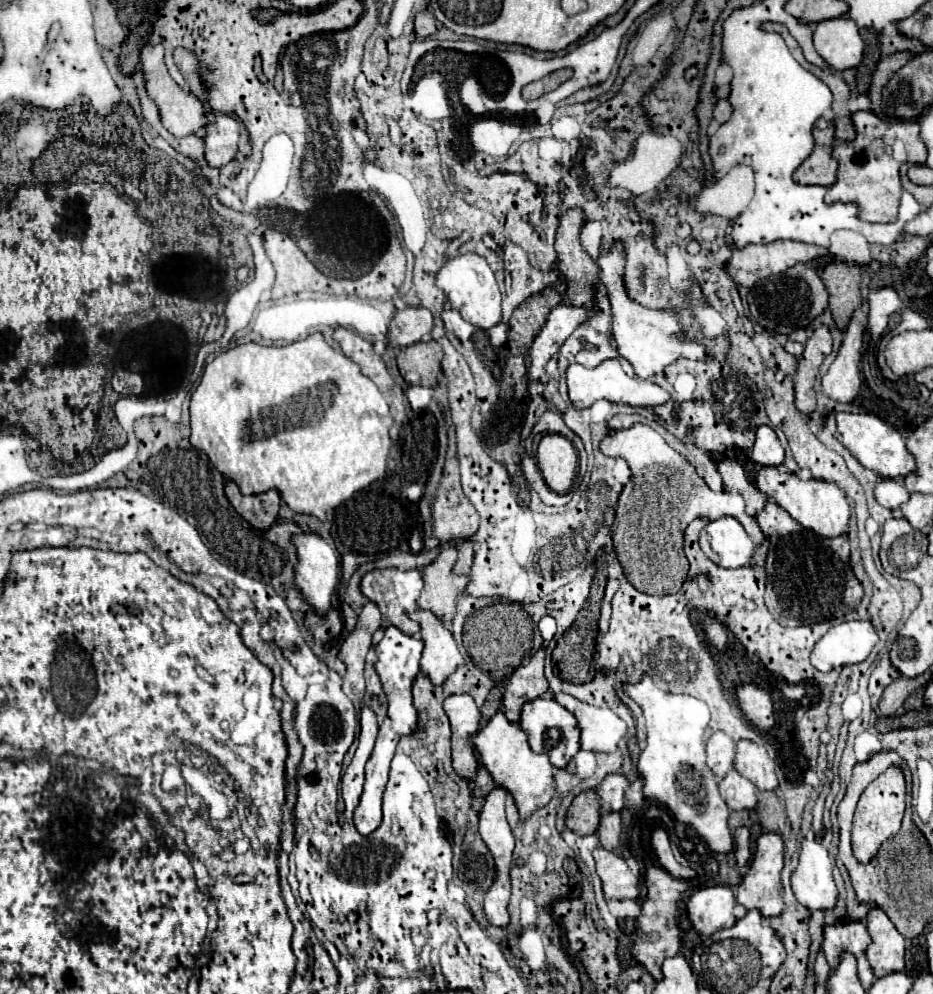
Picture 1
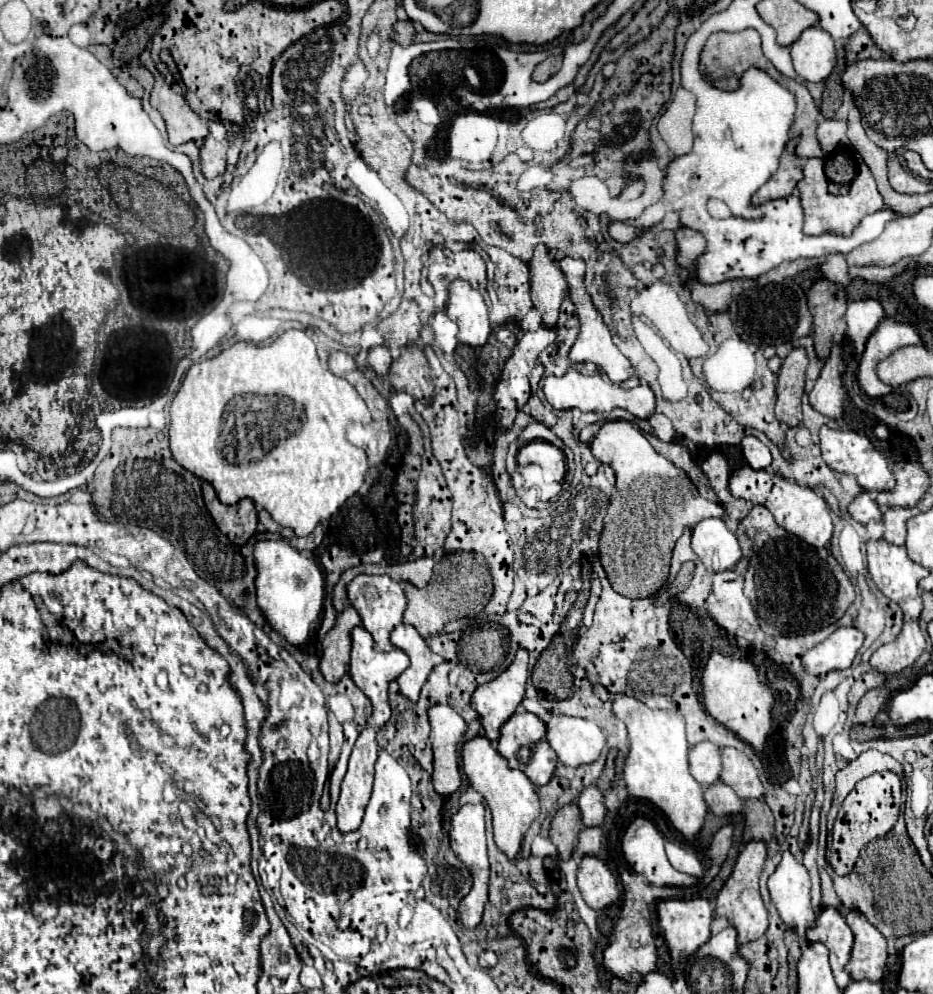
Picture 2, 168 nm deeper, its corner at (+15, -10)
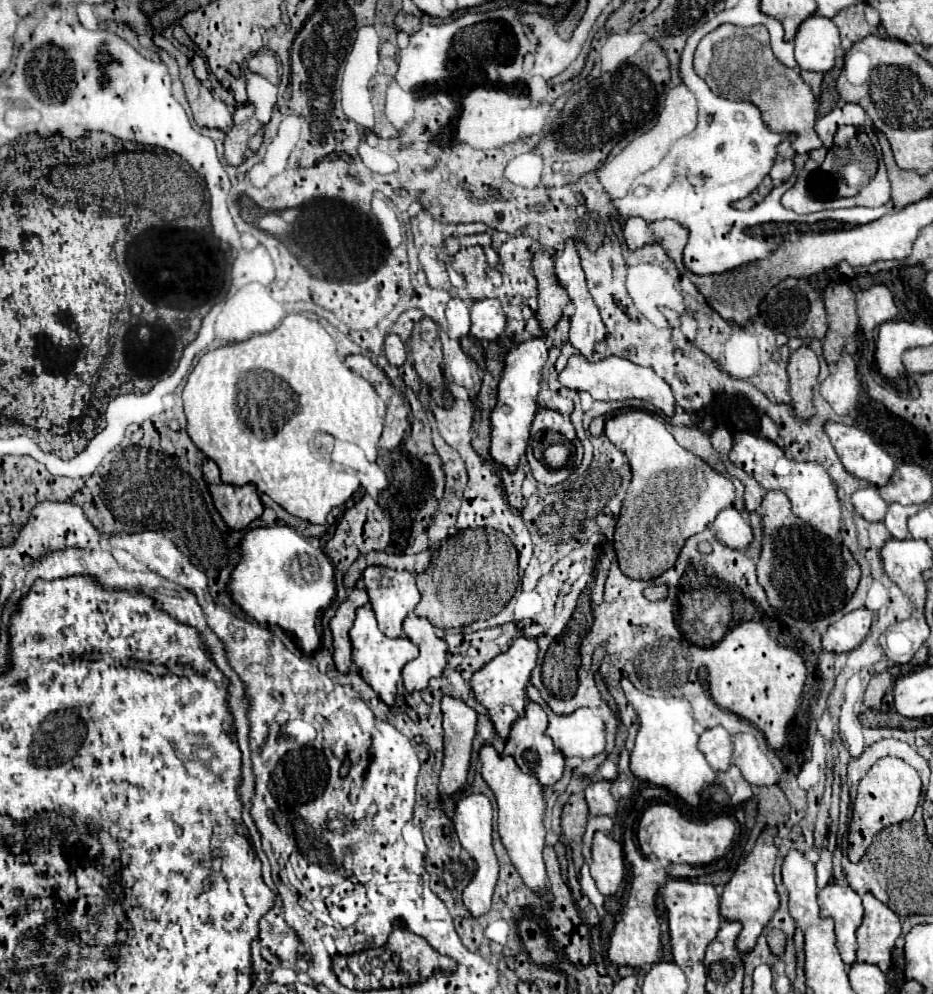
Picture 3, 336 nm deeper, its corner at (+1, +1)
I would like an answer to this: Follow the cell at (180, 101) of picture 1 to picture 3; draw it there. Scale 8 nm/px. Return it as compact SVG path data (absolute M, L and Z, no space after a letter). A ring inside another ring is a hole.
M155 34L153 40L155 40L157 48L167 50L177 60L179 70L181 70L181 80L185 86L185 94L187 94L187 100L195 114L195 122L205 128L219 128L219 130L227 132L227 128L231 128L231 124L233 124L233 108L229 108L225 102L213 98L211 90L205 88L199 78L195 78L189 58L181 50L177 50L167 38L163 38L161 34Z

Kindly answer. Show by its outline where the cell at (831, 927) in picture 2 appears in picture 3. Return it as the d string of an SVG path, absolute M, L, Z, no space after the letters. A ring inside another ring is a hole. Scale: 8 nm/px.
M827 884L819 890L817 902L823 916L831 916L835 920L835 936L837 950L841 960L851 966L855 962L855 930L863 920L863 904L861 896L849 886Z

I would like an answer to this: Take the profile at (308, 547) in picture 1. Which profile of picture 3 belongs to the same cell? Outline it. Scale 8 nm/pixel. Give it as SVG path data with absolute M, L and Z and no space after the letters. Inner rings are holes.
M275 524L275 526L261 526L249 530L243 540L239 542L237 550L241 552L241 562L233 568L229 584L227 584L227 594L229 598L243 610L247 612L255 622L263 624L275 624L281 626L287 634L291 634L297 642L297 646L305 654L313 654L321 642L319 634L315 628L315 620L321 608L327 608L335 596L335 582L333 582L333 564L327 558L323 549L313 546L311 540L303 538L297 534L293 528L285 524Z

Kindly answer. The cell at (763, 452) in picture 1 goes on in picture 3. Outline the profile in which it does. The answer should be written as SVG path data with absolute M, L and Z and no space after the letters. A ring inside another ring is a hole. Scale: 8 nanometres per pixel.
M765 414L763 418L761 418L761 432L763 432L763 436L767 436L769 440L775 440L779 434L777 434L777 426L775 426L775 422Z

